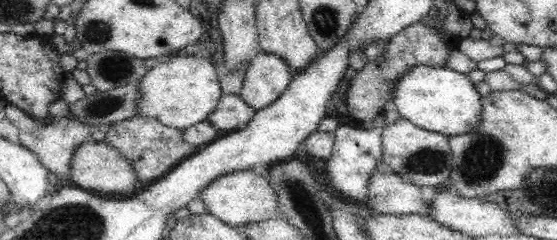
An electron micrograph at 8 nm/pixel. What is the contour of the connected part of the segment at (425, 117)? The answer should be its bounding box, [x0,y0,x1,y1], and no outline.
[391,65,481,137]

